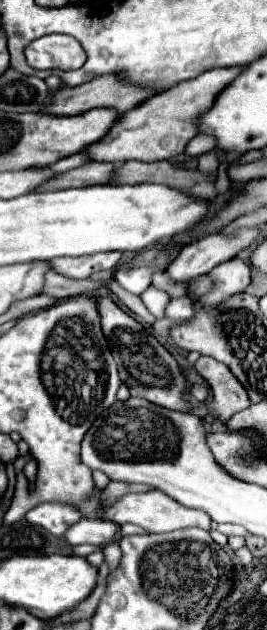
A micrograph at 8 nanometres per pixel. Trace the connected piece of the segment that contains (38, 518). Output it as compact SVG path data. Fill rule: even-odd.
M59 502L37 504L25 516L25 520L29 520L29 524L37 524L37 526L45 528L47 532L53 532L53 536L57 536L57 538L63 538L65 532L81 518L83 518L81 512L77 512L73 506L59 504Z

